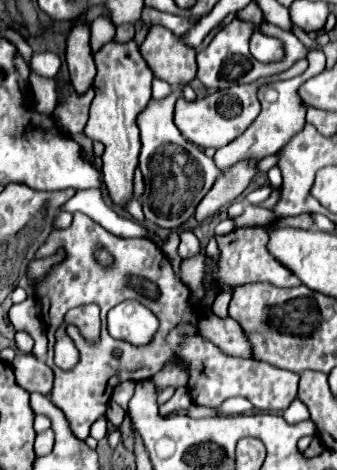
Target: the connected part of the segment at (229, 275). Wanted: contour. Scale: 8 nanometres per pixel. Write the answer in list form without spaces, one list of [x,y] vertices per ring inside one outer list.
[[[302,213],[302,215],[296,215],[296,217],[284,217],[284,219],[276,219],[272,221],[270,225],[264,225],[264,227],[240,227],[240,229],[234,229],[232,233],[228,235],[222,235],[222,237],[216,237],[216,243],[220,247],[220,253],[222,253],[222,259],[218,261],[218,279],[222,283],[222,287],[225,290],[220,290],[219,305],[218,295],[214,299],[214,305],[211,305],[211,311],[215,315],[220,317],[228,317],[228,307],[232,299],[232,289],[236,285],[246,285],[246,283],[256,283],[256,281],[266,281],[266,283],[274,283],[276,287],[296,287],[300,285],[300,279],[290,271],[286,269],[278,259],[274,259],[274,255],[268,251],[268,239],[270,239],[270,233],[276,229],[276,227],[294,227],[294,229],[312,229],[314,227],[314,221],[308,213]]]

